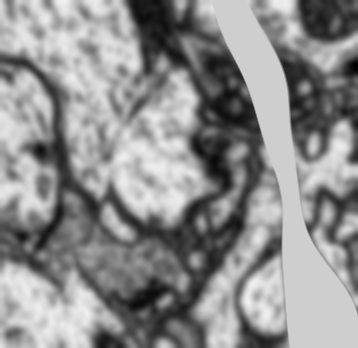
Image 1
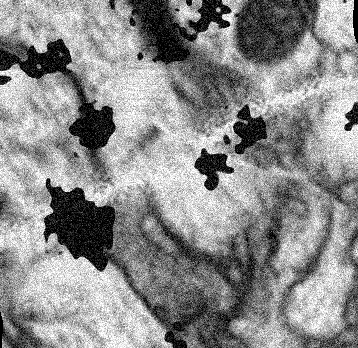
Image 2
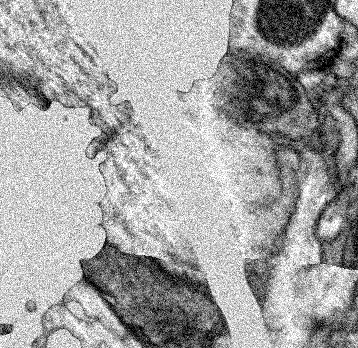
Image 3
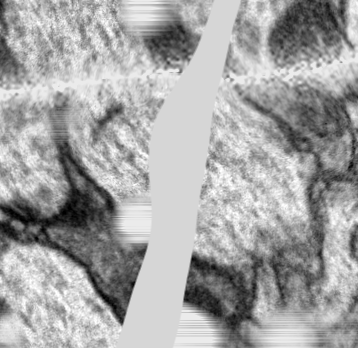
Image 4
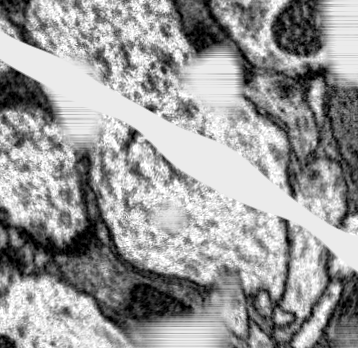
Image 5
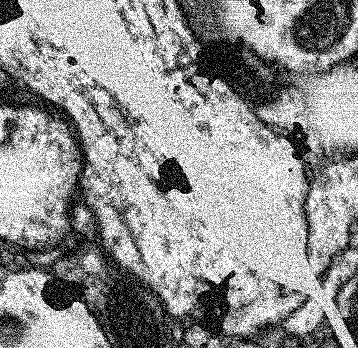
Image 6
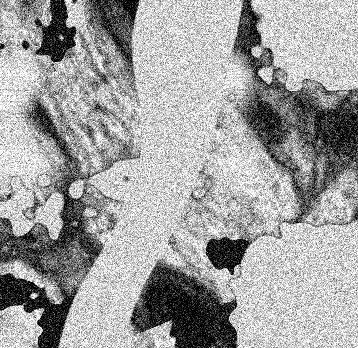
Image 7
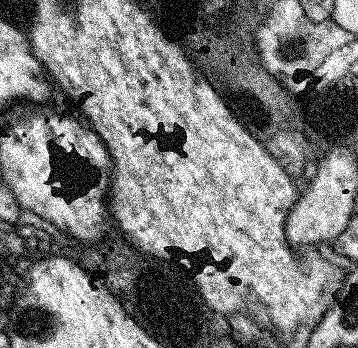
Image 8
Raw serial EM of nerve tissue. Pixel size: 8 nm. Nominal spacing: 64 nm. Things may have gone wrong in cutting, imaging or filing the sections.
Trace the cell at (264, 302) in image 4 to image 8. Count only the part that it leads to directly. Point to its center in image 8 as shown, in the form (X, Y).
(246, 332)

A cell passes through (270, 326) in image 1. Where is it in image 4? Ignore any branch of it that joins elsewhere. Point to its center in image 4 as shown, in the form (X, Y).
(341, 206)

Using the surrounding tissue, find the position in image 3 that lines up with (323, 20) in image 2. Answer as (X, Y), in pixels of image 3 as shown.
(346, 0)

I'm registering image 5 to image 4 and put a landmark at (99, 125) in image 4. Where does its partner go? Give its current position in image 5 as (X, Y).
(122, 149)

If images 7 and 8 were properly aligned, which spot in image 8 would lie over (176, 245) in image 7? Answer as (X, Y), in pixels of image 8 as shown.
(163, 230)

